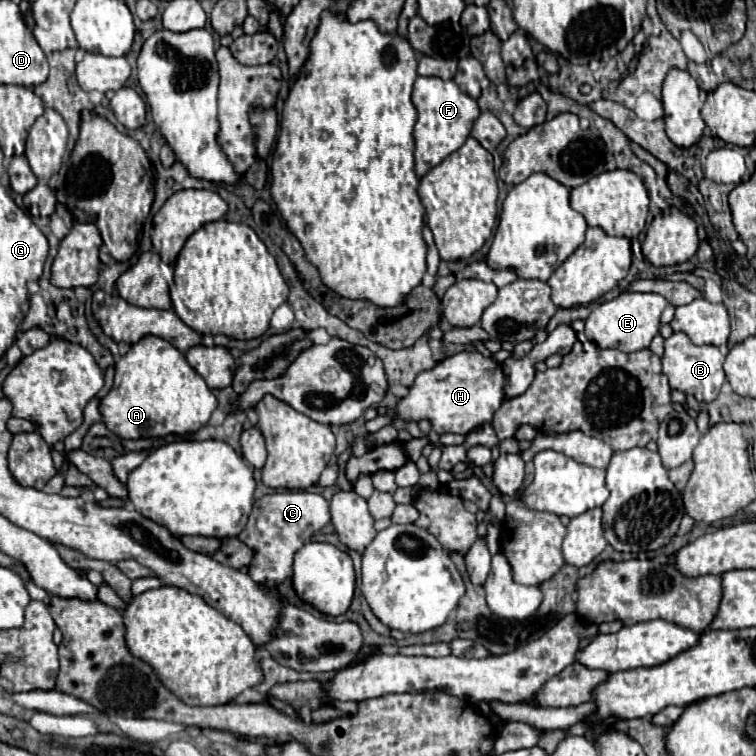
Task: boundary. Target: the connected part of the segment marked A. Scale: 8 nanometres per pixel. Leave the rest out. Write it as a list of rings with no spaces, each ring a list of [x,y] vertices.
[[[143,337],[115,363],[113,389],[101,399],[99,411],[109,431],[123,439],[195,433],[207,425],[217,399],[185,357],[159,337]]]

